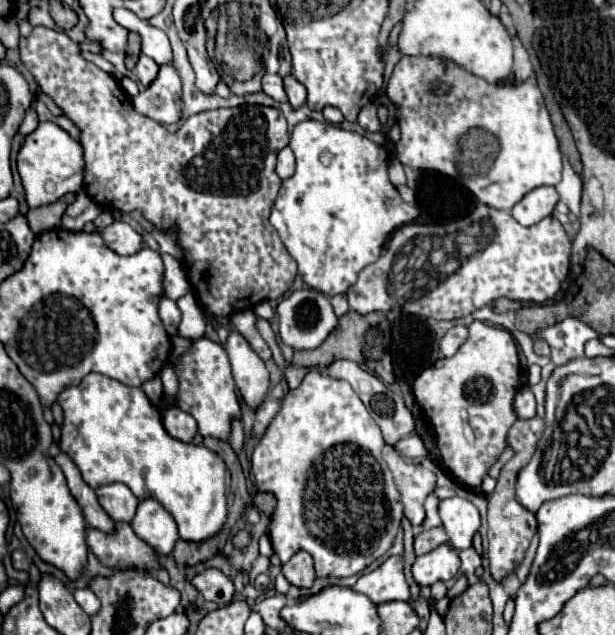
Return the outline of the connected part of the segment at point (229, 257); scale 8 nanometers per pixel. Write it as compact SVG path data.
M37 26L29 38L21 38L19 50L25 68L37 78L43 94L81 130L79 144L83 146L85 158L85 192L103 208L117 206L121 212L141 210L159 228L169 228L175 222L181 228L179 244L187 250L185 266L189 282L197 290L201 306L213 318L251 310L259 302L279 298L291 288L297 262L269 224L271 206L281 188L275 160L279 150L289 144L287 120L279 108L243 104L237 108L205 110L185 120L175 134L169 134L159 122L135 112L117 80L93 62L83 60L79 46L65 32Z

